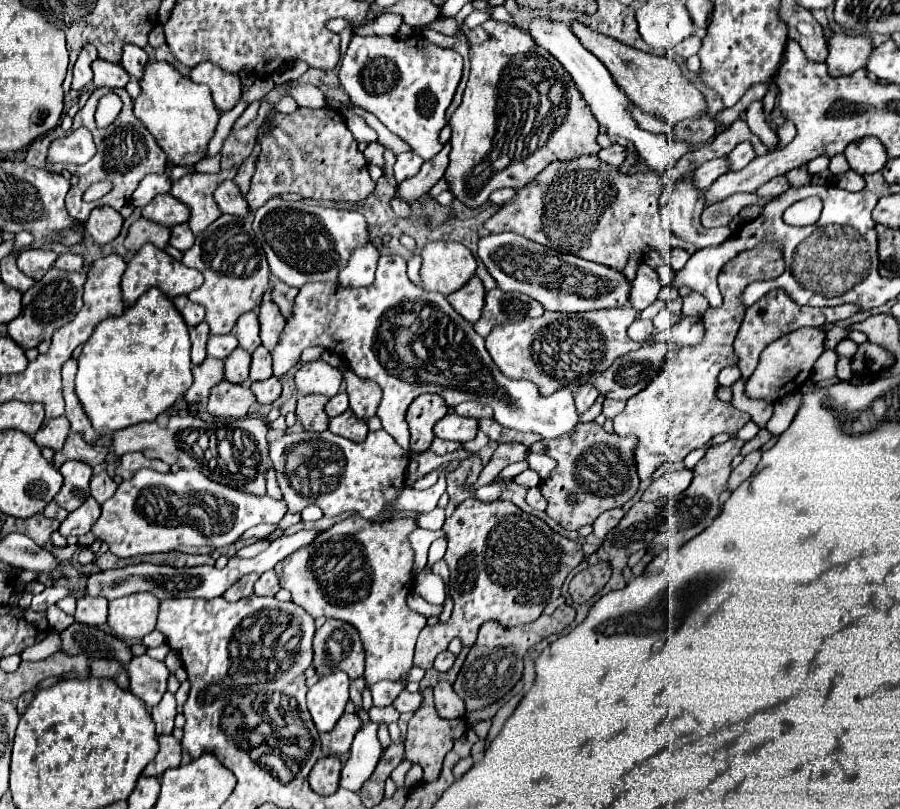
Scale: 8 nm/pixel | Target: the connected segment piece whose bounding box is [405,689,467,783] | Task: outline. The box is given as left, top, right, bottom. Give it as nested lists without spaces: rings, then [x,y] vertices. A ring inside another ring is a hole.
[[[423,689],[421,693],[423,693],[425,701],[423,701],[421,709],[415,711],[413,719],[409,721],[407,739],[405,739],[405,759],[411,761],[413,765],[421,765],[423,781],[429,783],[429,781],[437,781],[445,755],[451,751],[455,741],[467,731],[467,723],[465,723],[465,719],[441,719],[433,705],[433,689]]]

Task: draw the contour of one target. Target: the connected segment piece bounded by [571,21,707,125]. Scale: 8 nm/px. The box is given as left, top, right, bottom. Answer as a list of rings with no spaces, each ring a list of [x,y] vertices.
[[[573,21],[571,27],[573,27],[573,33],[579,37],[579,41],[583,43],[583,47],[589,49],[607,67],[607,71],[611,73],[617,87],[635,105],[639,105],[639,109],[647,109],[655,115],[663,115],[663,119],[669,121],[671,125],[677,125],[683,119],[707,113],[705,97],[691,81],[687,81],[683,77],[679,65],[669,55],[651,55],[651,53],[637,51],[617,39],[611,39],[603,33],[593,31],[591,27],[587,27],[579,21]]]

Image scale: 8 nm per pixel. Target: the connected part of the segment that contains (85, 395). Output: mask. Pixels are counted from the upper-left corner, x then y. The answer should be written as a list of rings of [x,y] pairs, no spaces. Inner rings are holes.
[[[155,287],[143,293],[135,305],[127,307],[123,315],[105,319],[103,325],[97,325],[89,341],[83,345],[75,379],[75,393],[93,429],[99,433],[101,429],[119,431],[143,421],[153,421],[159,413],[169,409],[193,383],[190,354],[189,327],[185,325],[181,313],[175,309],[171,299],[167,299],[163,291]]]

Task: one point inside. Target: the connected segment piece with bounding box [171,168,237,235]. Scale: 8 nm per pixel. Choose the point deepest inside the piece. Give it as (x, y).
(196, 191)

